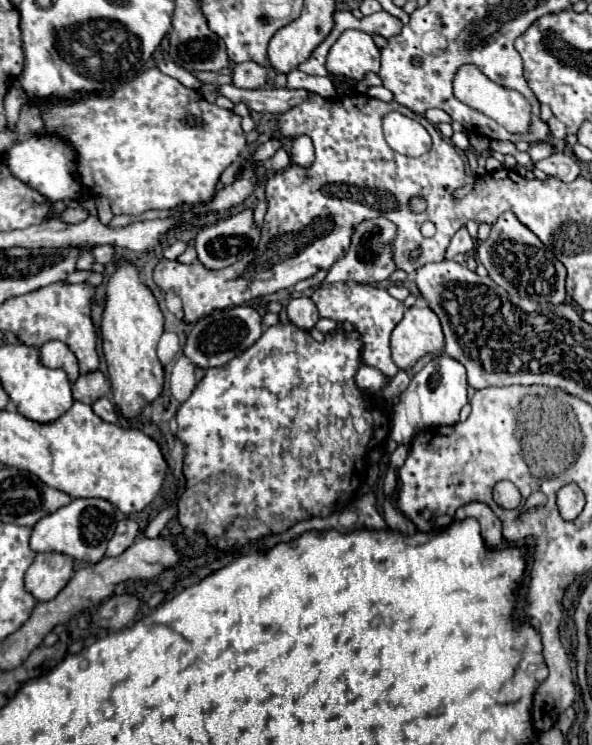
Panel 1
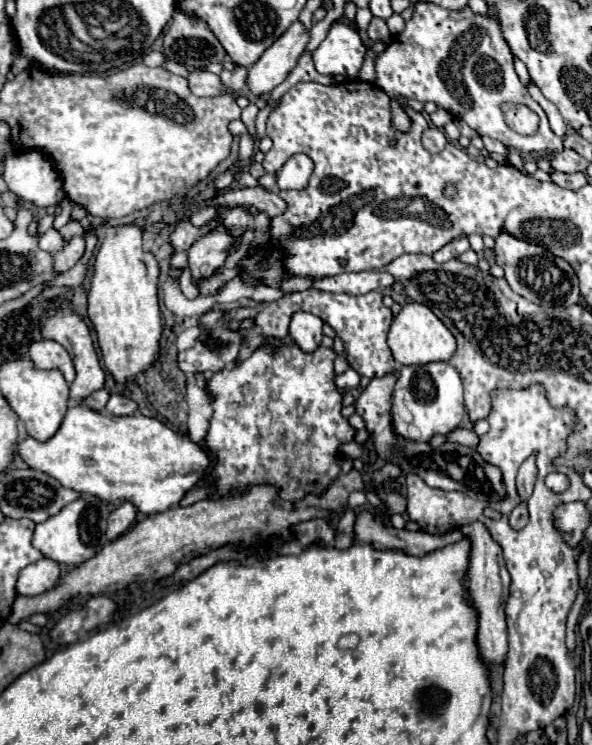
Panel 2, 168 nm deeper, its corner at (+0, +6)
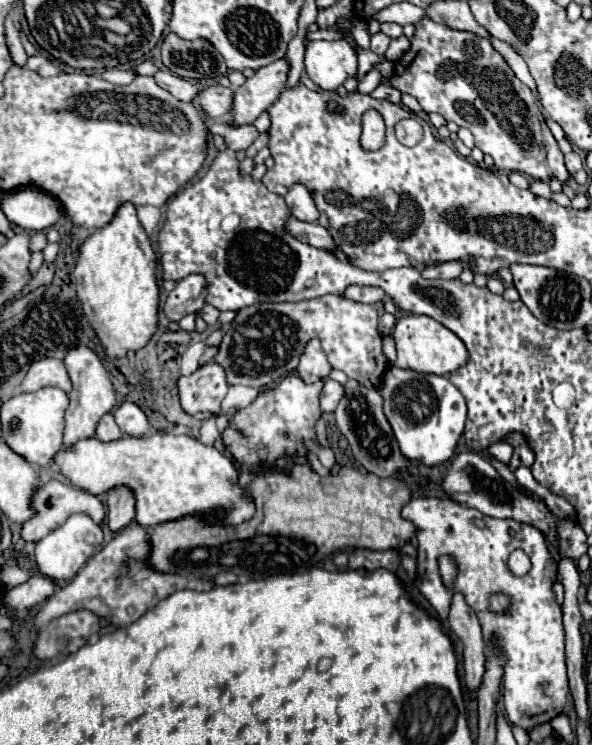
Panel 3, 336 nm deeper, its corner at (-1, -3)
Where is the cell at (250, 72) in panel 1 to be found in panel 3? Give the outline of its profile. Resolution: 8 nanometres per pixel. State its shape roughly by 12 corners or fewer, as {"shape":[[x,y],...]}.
{"shape":[[209,86],[199,94],[199,108],[211,118],[233,110],[233,88]]}

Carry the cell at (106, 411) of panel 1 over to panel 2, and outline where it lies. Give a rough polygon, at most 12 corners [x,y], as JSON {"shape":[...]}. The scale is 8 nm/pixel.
{"shape":[[110,395],[106,411],[134,415],[138,405],[126,395]]}

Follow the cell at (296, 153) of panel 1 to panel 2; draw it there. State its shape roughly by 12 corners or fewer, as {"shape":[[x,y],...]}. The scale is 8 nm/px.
{"shape":[[304,153],[278,173],[278,189],[304,189],[314,163]]}

